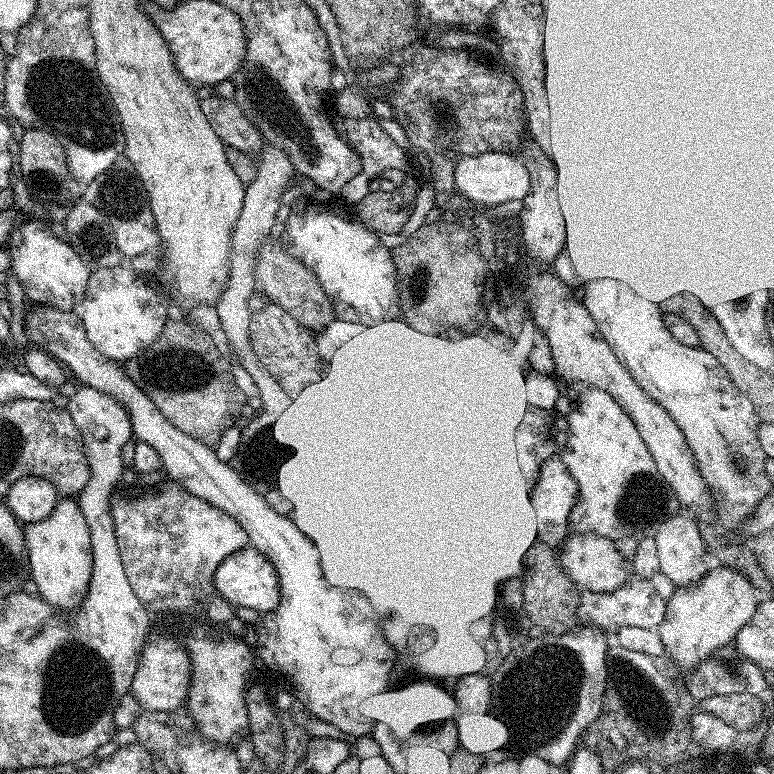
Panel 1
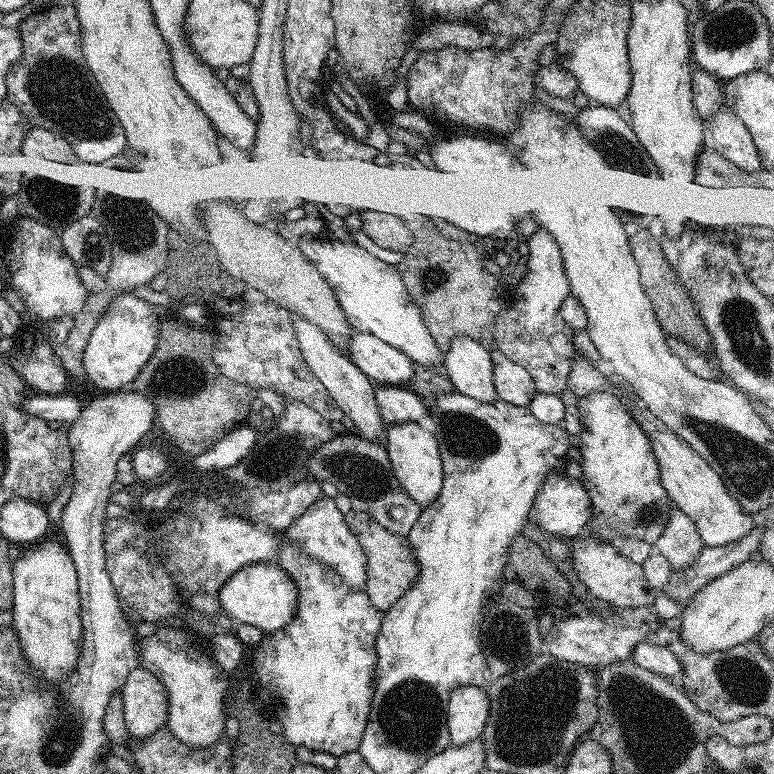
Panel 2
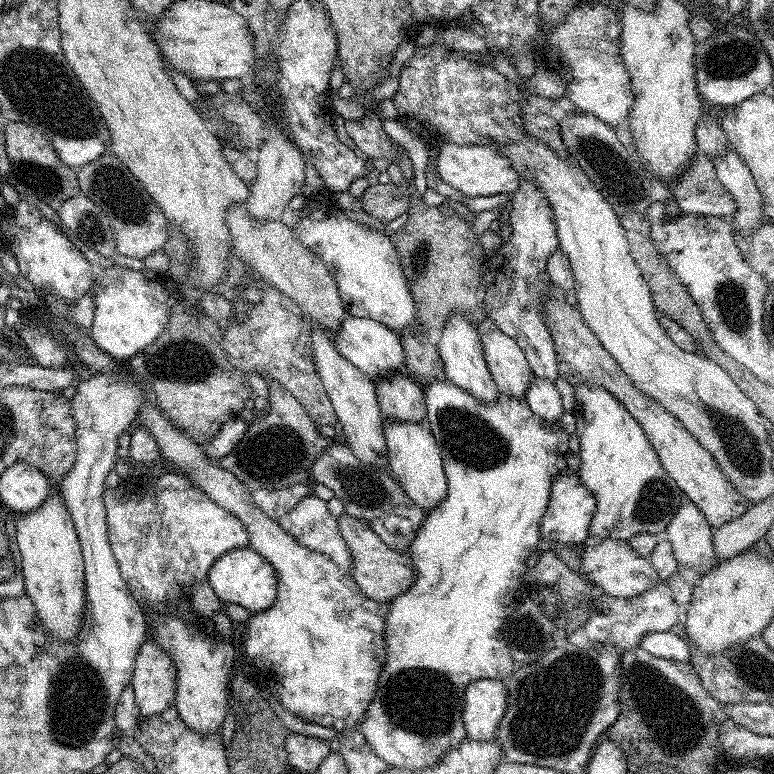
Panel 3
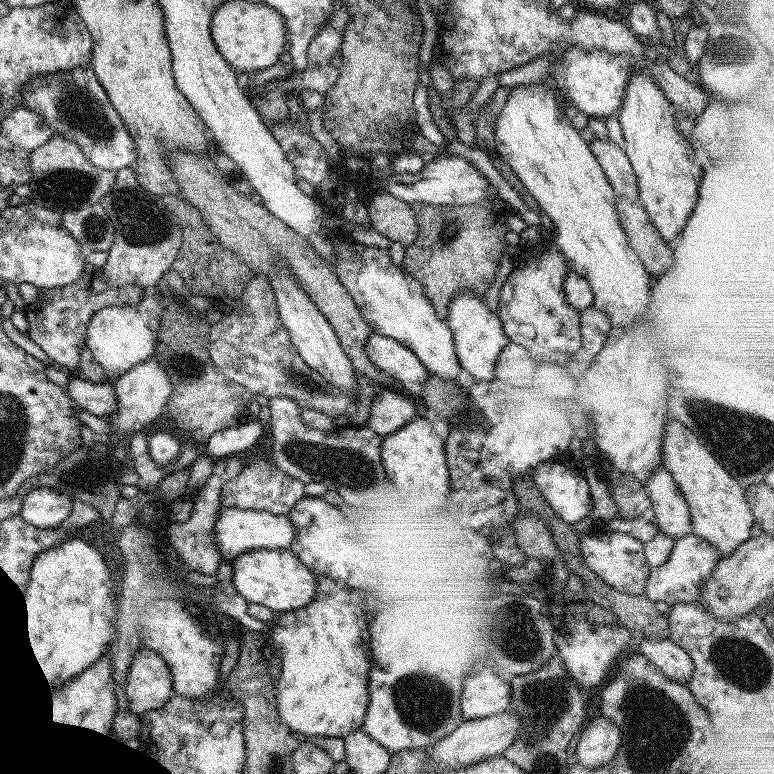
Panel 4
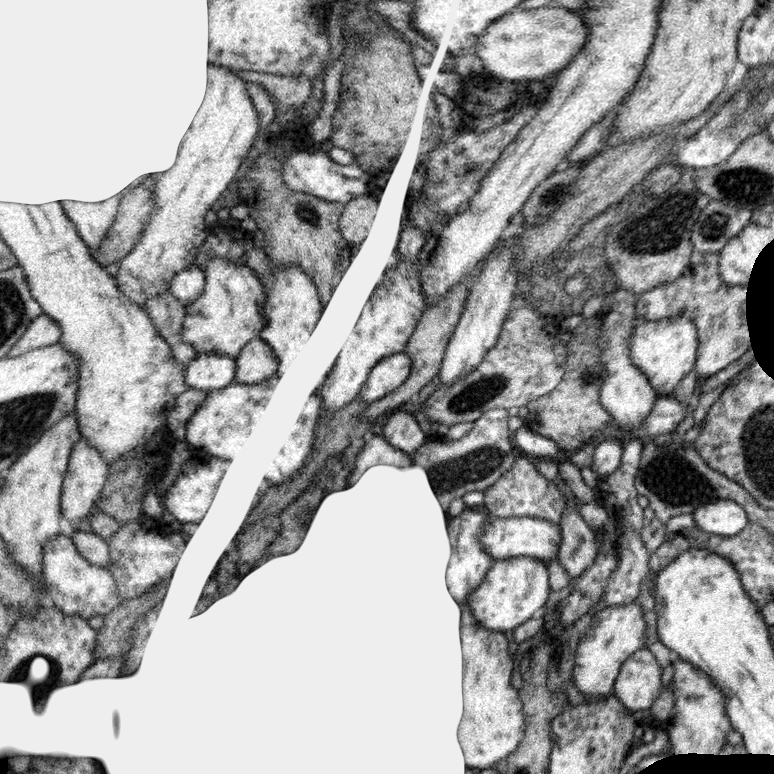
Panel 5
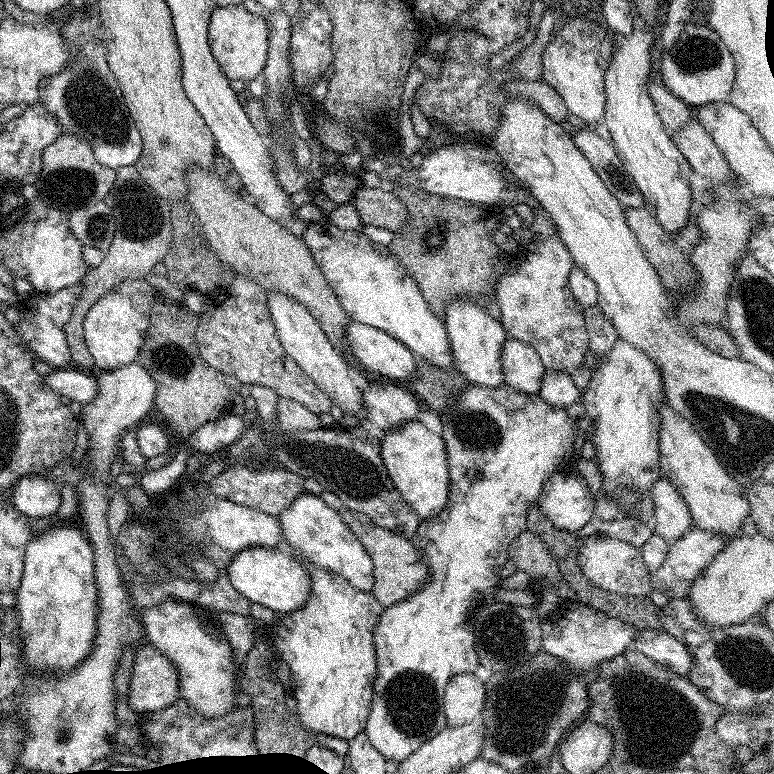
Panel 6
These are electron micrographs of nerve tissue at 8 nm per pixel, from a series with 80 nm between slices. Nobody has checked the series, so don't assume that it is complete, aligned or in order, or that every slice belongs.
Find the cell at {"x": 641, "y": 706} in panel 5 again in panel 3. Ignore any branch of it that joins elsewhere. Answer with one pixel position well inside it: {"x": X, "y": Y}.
{"x": 154, "y": 682}

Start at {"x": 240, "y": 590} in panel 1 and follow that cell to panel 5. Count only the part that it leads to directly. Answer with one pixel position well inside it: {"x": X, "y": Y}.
{"x": 509, "y": 593}

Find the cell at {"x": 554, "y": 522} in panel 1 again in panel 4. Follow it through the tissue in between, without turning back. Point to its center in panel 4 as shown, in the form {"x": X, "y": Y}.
{"x": 566, "y": 490}

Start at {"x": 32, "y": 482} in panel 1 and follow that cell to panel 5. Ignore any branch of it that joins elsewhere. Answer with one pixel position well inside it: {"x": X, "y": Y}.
{"x": 723, "y": 518}

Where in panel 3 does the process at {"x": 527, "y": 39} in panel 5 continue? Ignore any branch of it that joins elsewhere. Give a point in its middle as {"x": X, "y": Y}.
{"x": 207, "y": 42}

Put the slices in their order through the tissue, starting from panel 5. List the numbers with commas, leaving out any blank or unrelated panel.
5, 4, 6, 2, 3, 1

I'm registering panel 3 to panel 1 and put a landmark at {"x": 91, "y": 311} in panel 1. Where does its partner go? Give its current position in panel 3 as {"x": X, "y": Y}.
{"x": 97, "y": 304}

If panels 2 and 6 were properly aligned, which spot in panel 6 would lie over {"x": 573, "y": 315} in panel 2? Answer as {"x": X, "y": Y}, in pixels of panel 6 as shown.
{"x": 578, "y": 284}

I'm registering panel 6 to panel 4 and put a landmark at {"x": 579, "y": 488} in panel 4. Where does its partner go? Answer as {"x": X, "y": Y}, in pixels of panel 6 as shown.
{"x": 581, "y": 495}

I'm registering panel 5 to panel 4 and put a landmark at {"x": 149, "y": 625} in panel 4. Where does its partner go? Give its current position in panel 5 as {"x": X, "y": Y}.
{"x": 632, "y": 625}

